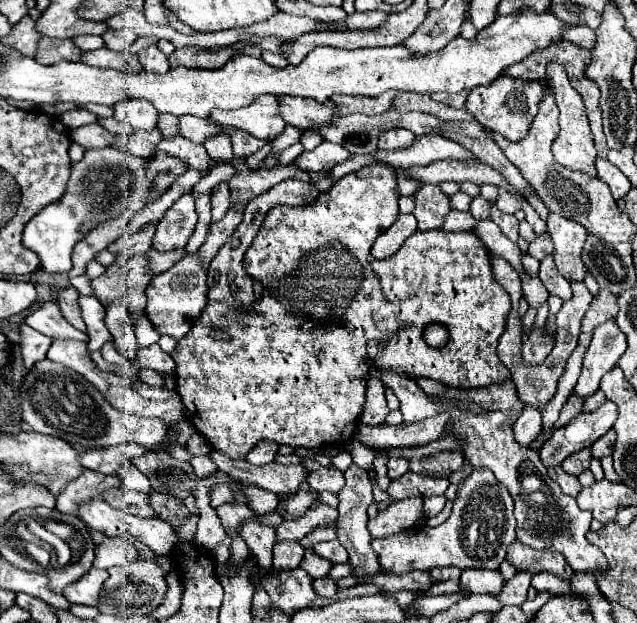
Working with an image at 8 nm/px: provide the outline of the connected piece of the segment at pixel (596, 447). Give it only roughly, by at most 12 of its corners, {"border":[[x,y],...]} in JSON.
{"border":[[609,429],[591,445],[595,459],[611,455],[615,431]]}

